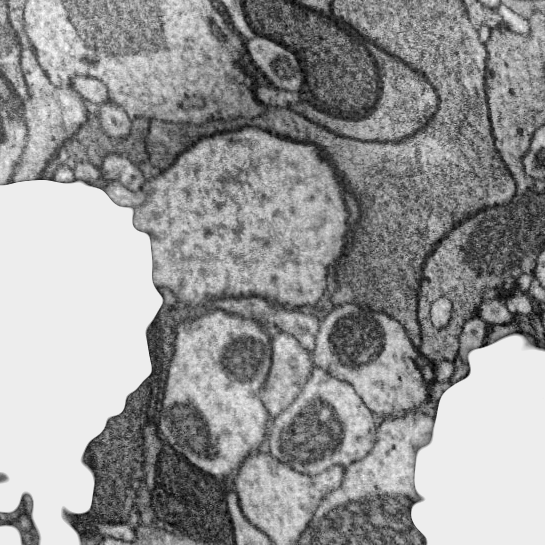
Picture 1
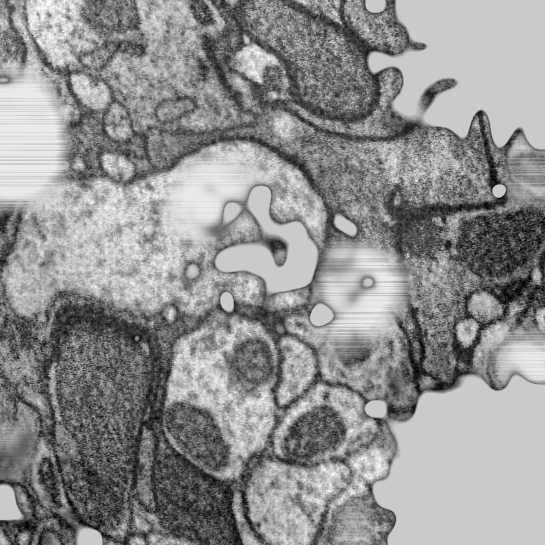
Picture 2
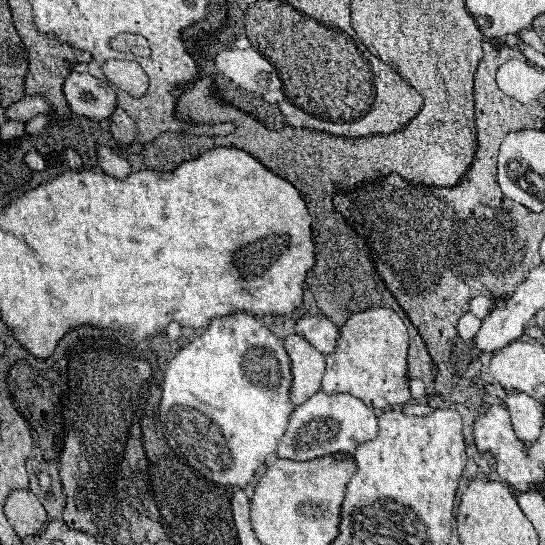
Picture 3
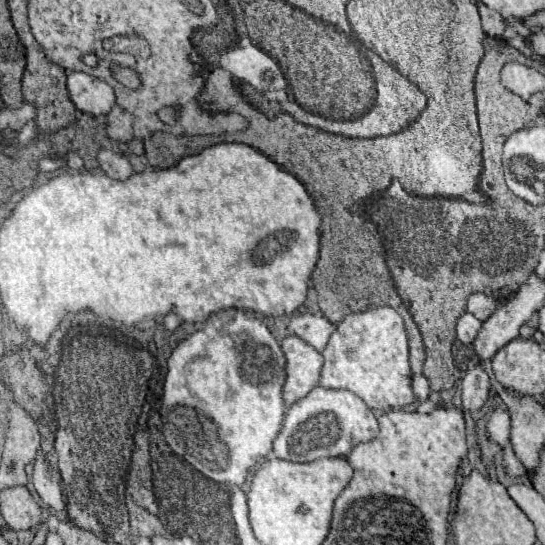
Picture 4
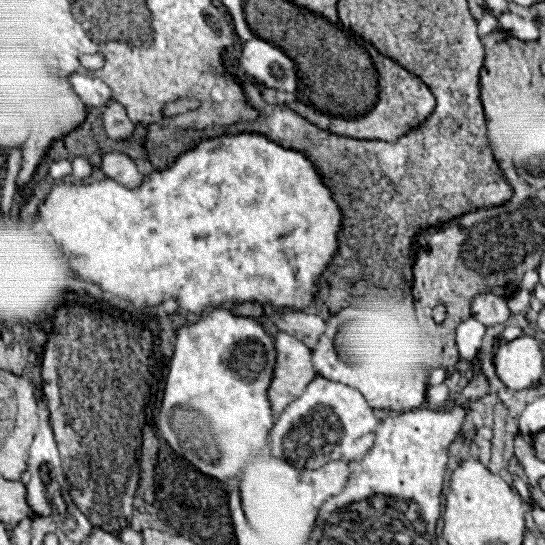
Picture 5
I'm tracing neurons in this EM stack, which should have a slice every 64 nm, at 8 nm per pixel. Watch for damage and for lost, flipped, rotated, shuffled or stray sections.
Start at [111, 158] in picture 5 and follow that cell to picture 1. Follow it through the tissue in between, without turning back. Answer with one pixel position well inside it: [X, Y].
[115, 168]

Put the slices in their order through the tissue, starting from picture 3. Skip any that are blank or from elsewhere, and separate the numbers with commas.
3, 4, 2, 5, 1

